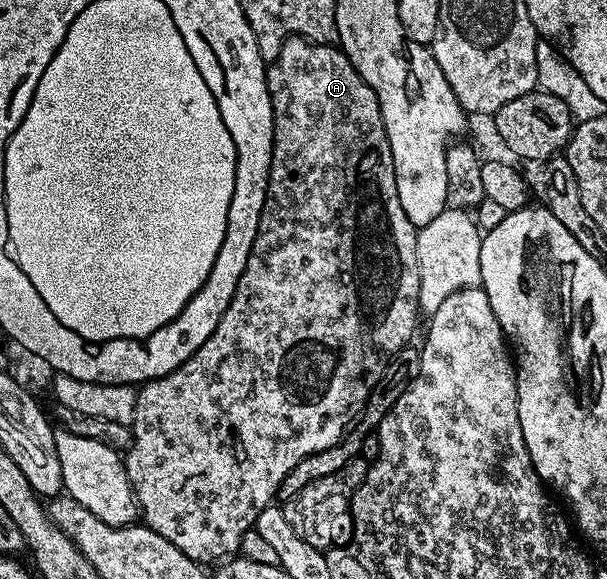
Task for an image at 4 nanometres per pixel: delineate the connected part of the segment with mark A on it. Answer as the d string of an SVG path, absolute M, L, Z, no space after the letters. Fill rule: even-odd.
M290 37L282 43L276 59L268 64L265 80L273 106L273 152L265 204L251 253L235 285L235 293L211 337L207 337L197 352L174 371L140 384L131 424L133 444L123 455L129 484L133 486L138 508L143 512L144 526L171 541L171 545L178 547L184 555L194 557L200 556L201 547L209 551L233 552L240 548L242 537L250 530L258 513L274 502L283 477L287 477L287 473L291 473L291 469L311 453L338 443L352 424L349 422L364 412L371 389L381 380L397 352L406 350L408 343L405 342L417 327L421 298L421 269L417 265L418 228L407 221L407 213L403 213L399 205L395 161L391 157L383 113L371 85L359 77L344 51L327 43L312 43L310 39L300 37Z

